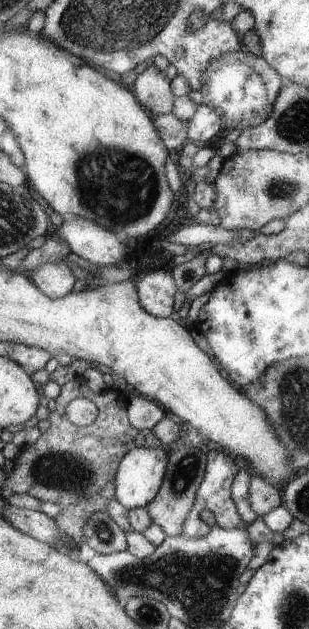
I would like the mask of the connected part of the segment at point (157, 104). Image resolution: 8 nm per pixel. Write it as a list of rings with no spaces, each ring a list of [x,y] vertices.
[[[149,66],[137,77],[132,90],[138,96],[139,102],[155,115],[169,114],[173,108],[173,100],[176,100],[167,76],[157,66]]]

